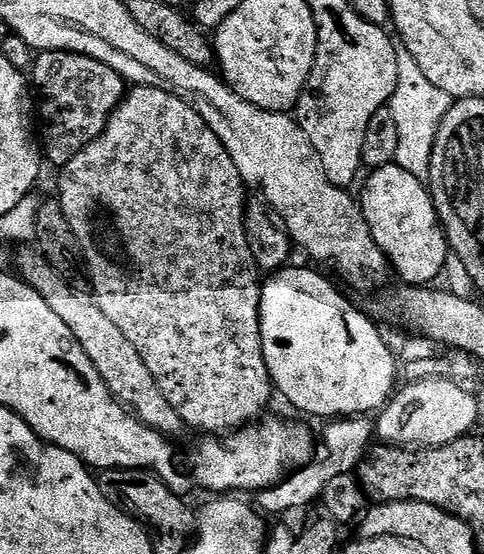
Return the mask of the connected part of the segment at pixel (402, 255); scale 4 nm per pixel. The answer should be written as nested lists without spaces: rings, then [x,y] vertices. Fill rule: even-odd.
[[[394,162],[382,168],[372,169],[365,180],[365,189],[359,195],[361,213],[379,246],[388,260],[390,269],[405,279],[409,286],[429,286],[433,279],[445,268],[445,263],[451,260],[449,241],[445,239],[445,230],[441,226],[437,214],[437,207],[433,204],[433,197],[429,194],[426,181],[415,178],[415,174],[407,174]]]

